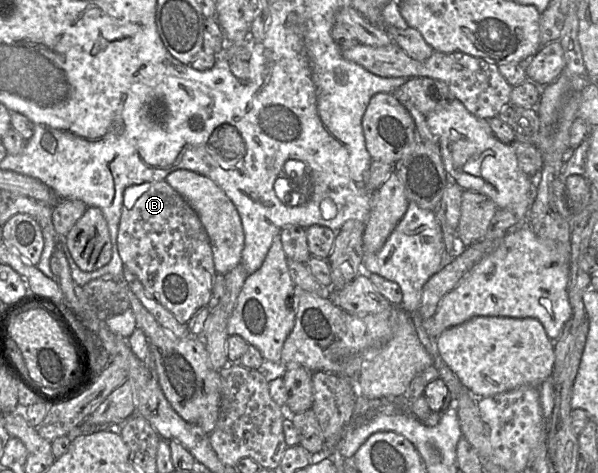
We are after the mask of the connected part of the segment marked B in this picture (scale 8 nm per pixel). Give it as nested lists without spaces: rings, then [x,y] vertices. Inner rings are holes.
[[[166,180],[126,188],[119,224],[118,250],[124,265],[137,275],[146,290],[171,311],[180,323],[187,324],[199,309],[210,302],[217,271],[209,236],[197,212]]]

